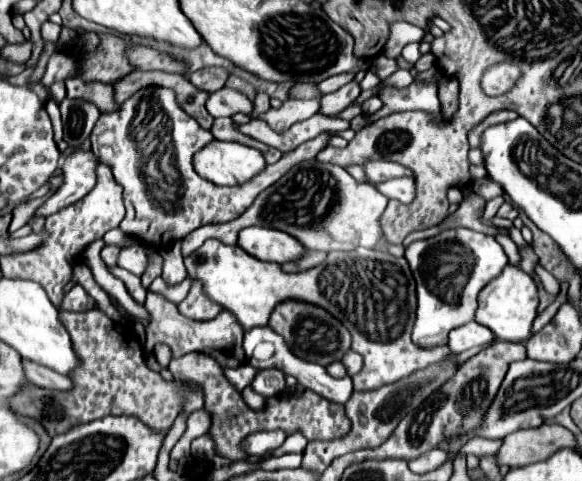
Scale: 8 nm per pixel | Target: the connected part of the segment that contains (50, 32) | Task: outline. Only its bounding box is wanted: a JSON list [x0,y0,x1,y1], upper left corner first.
[41,22,61,42]

